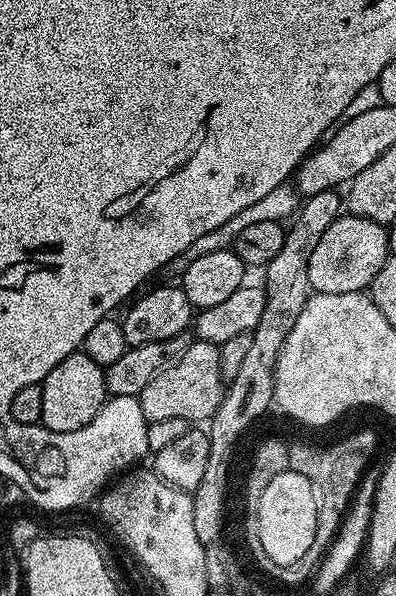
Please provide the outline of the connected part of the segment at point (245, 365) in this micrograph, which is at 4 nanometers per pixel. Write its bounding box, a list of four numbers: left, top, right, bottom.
[193,189,341,547]

